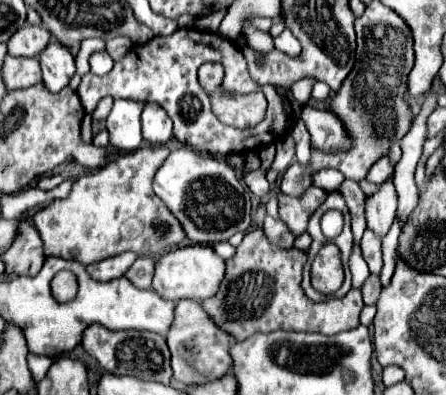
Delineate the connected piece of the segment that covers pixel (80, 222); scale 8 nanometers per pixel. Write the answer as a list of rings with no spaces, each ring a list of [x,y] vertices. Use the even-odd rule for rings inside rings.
[[[143,146],[119,156],[105,168],[75,180],[65,200],[55,200],[33,216],[43,240],[45,256],[59,256],[81,264],[93,264],[123,252],[157,256],[185,238],[177,218],[151,192],[151,180],[159,164],[169,156],[165,146]]]

